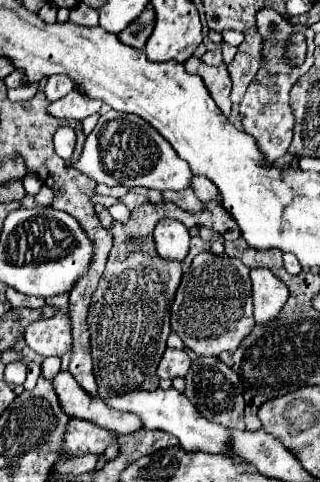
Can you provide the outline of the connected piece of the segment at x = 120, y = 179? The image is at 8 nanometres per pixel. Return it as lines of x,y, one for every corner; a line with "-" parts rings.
114,109
100,115
94,131
86,137
82,155
78,157
74,167
96,183
104,183
108,187
140,185
158,191
184,191
192,187
194,177
190,165
178,157
172,145
158,131
154,131
148,121
132,113
118,113

